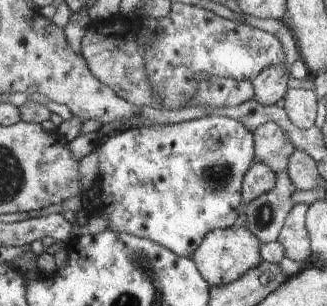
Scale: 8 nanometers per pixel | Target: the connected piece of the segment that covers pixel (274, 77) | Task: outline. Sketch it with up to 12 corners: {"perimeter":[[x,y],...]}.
{"perimeter":[[285,63],[263,69],[252,80],[263,106],[285,96]]}

